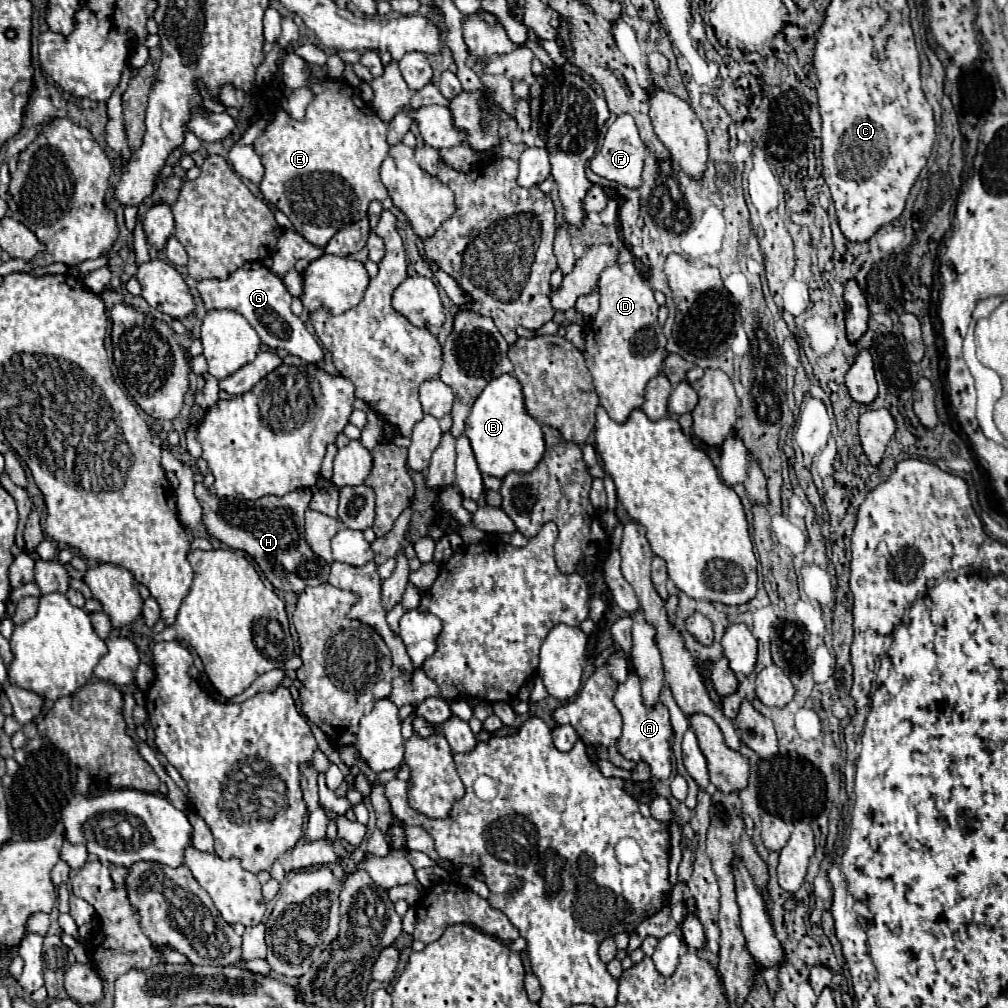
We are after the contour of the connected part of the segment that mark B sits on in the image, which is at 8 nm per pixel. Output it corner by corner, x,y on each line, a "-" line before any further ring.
512,374
494,378
476,398
466,420
466,432
480,470
488,476
504,478
508,472
532,472
544,456
544,432
526,412
522,384

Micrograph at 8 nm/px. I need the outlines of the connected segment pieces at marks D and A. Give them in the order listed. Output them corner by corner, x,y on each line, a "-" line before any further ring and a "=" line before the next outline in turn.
610,266
600,276
600,310
584,328
584,358
594,378
600,406
616,422
626,422
634,408
644,404
644,388
662,370
666,338
656,320
658,304
654,292
640,276
626,276
620,266
=
634,670
628,672
628,680
618,684
616,692
614,692
614,704
620,710
622,718
624,718
624,726
622,726
622,736
618,738
618,752
634,762
644,760
650,766
650,772
654,778
658,780
668,780
672,774
672,724
670,724
670,716
668,716
668,708
664,704
656,704
656,706
646,706
642,700
642,686
640,686
640,678

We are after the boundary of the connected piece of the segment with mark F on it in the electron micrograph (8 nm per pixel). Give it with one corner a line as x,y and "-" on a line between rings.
624,114
624,116
618,116
616,122
608,128
604,144
596,152
596,156
590,160
590,166
598,176
604,176
604,178
614,180
618,184
624,184
628,188
636,188
636,186
642,184
640,174
642,174
642,168
644,168
644,156
646,156
646,146
638,136
634,118
630,114

